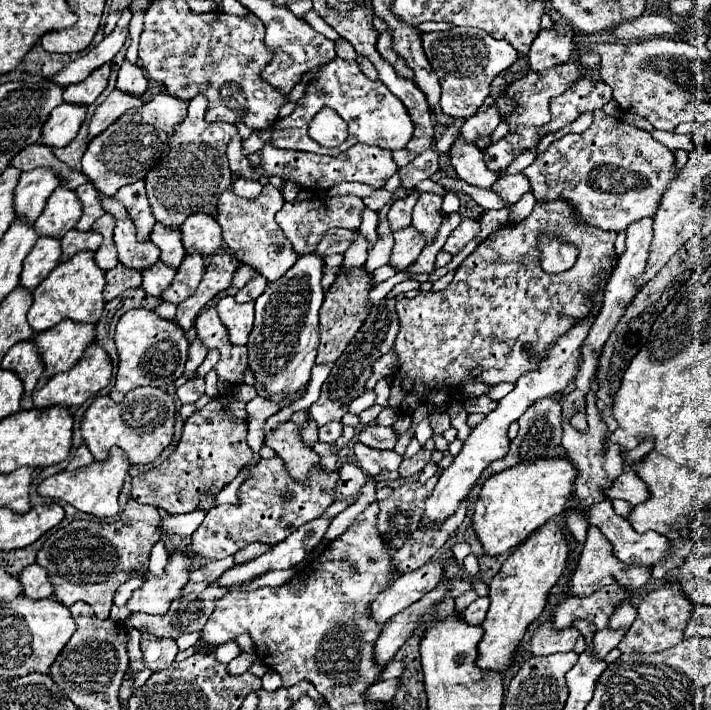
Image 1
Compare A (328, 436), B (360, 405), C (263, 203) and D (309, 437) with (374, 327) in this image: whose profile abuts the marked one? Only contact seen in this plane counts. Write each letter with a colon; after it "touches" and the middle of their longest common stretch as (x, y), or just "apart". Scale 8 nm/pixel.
A: touches (329, 422)
B: touches (355, 399)
C: apart
D: touches (314, 420)

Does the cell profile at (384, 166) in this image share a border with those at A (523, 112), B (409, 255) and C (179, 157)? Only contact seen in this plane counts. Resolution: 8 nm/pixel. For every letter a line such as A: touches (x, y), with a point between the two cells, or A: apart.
A: apart
B: apart
C: touches (227, 156)

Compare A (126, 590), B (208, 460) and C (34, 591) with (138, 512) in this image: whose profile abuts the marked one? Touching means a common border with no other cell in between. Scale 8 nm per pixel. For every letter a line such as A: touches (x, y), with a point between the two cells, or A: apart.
A: touches (116, 590)
B: touches (147, 504)
C: touches (47, 577)

